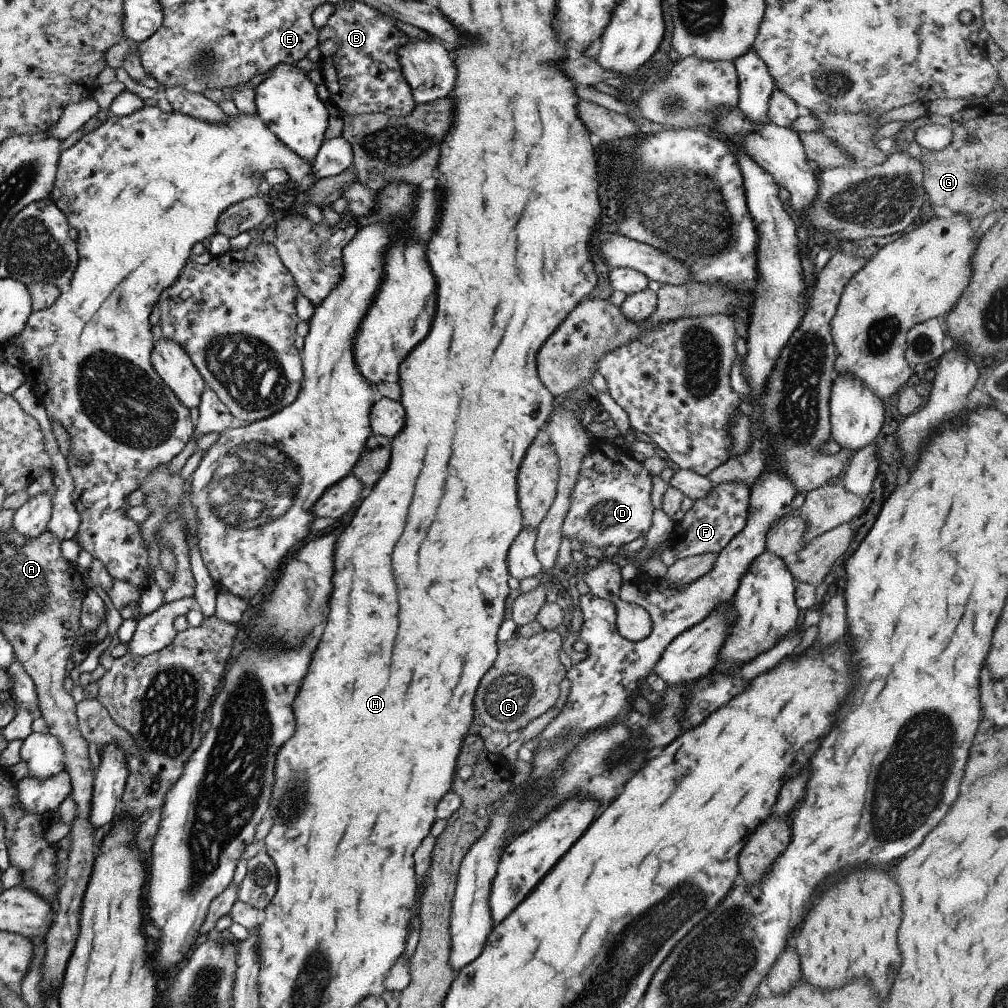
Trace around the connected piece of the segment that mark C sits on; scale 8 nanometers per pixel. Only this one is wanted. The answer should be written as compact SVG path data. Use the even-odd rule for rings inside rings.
M542 631L528 638L515 634L505 642L496 641L496 657L491 668L479 680L473 706L485 728L514 736L526 724L554 705L558 683L566 669L557 658L561 637L555 631Z

